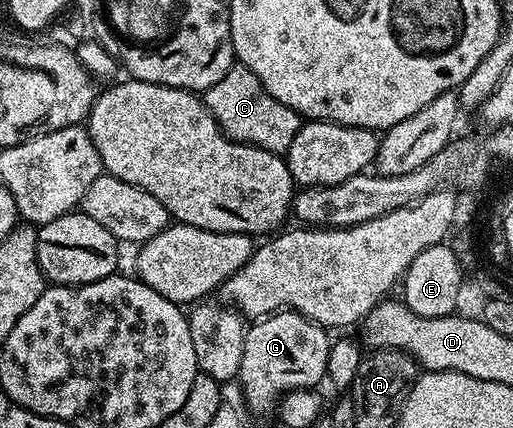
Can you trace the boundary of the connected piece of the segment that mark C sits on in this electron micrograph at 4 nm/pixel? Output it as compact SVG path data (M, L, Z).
M237 63L230 68L228 75L224 75L224 79L220 79L220 83L205 90L204 104L227 137L279 155L284 155L288 147L292 147L292 139L296 139L296 131L300 131L304 123L303 118L292 111L292 107L284 107L280 99L272 99L272 95L264 91L260 79L256 79L248 67Z

